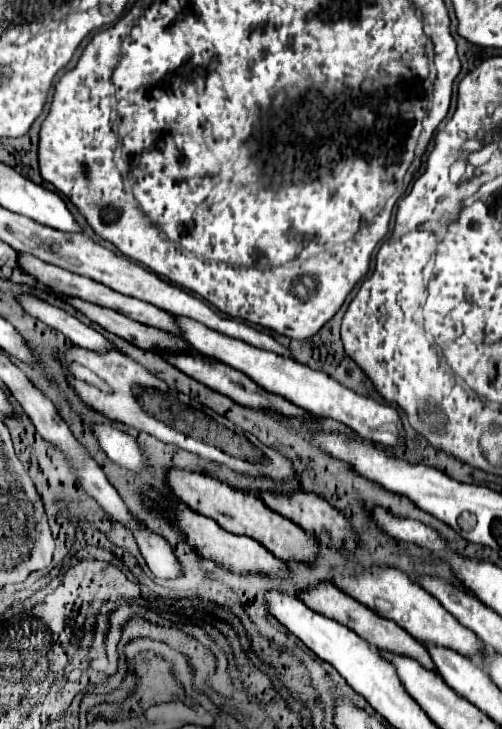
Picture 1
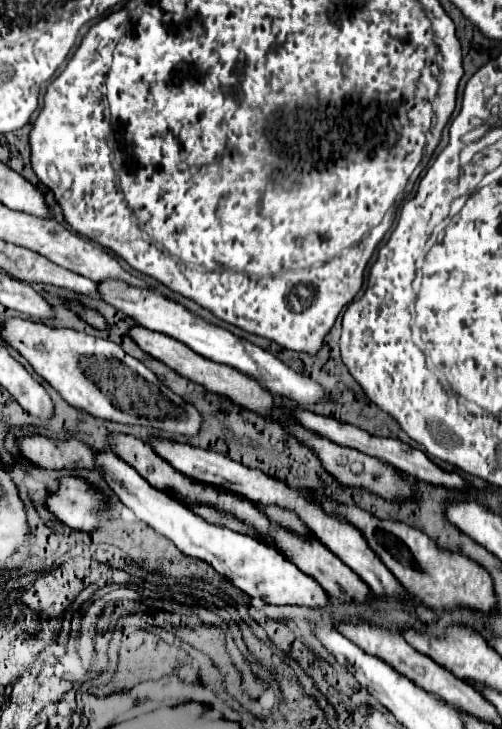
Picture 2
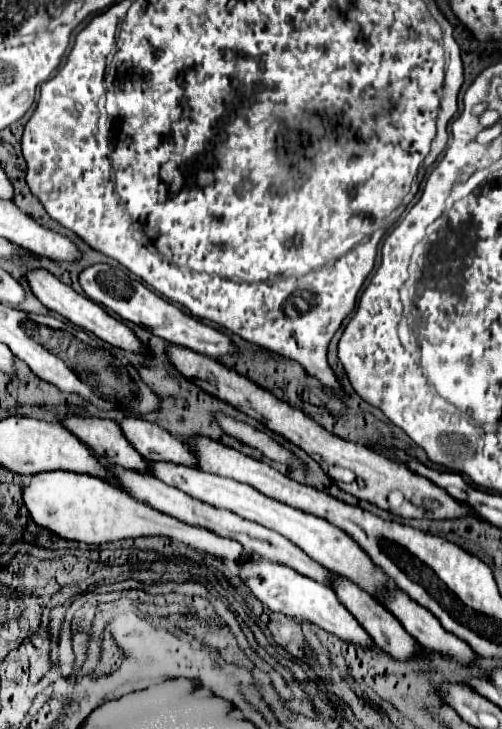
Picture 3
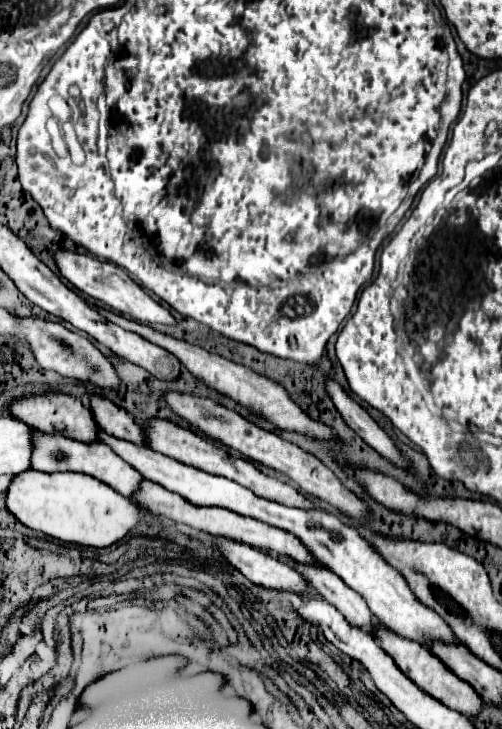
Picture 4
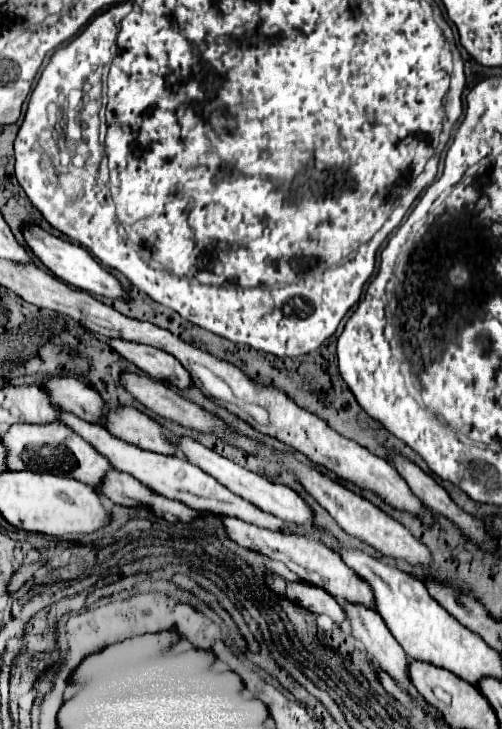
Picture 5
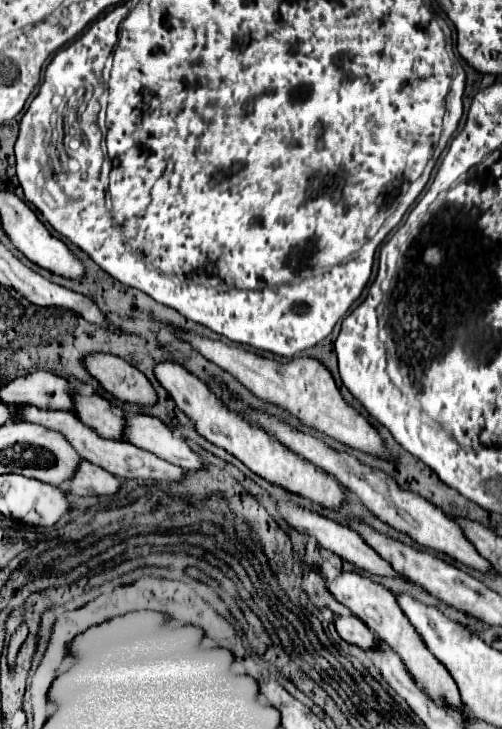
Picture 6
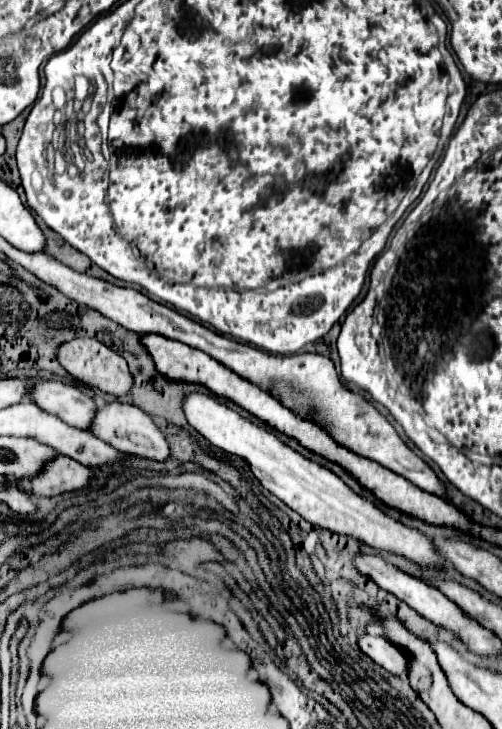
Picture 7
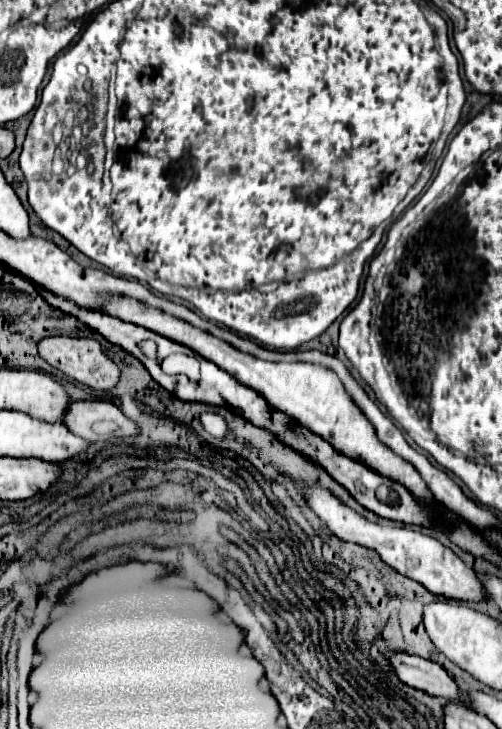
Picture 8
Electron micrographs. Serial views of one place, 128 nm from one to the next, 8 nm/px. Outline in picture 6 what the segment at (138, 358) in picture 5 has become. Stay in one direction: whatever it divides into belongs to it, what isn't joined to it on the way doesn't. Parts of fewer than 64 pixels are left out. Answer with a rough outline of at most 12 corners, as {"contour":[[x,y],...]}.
{"contour":[[158,362],[156,380],[198,434],[254,474],[326,508],[344,490],[254,430],[192,372]]}

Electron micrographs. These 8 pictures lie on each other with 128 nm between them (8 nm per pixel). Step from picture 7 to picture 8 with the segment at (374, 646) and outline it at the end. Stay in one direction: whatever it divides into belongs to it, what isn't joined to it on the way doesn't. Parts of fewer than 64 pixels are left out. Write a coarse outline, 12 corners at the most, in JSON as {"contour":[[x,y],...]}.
{"contour":[[384,652],[408,686],[450,700],[460,696],[436,662],[416,654]]}

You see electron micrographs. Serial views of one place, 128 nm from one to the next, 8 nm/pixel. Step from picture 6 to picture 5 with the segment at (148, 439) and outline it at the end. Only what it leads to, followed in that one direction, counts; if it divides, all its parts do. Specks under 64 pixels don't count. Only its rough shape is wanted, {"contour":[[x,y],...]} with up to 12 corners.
{"contour":[[174,438],[188,462],[258,508],[310,522],[310,506],[192,438]]}

